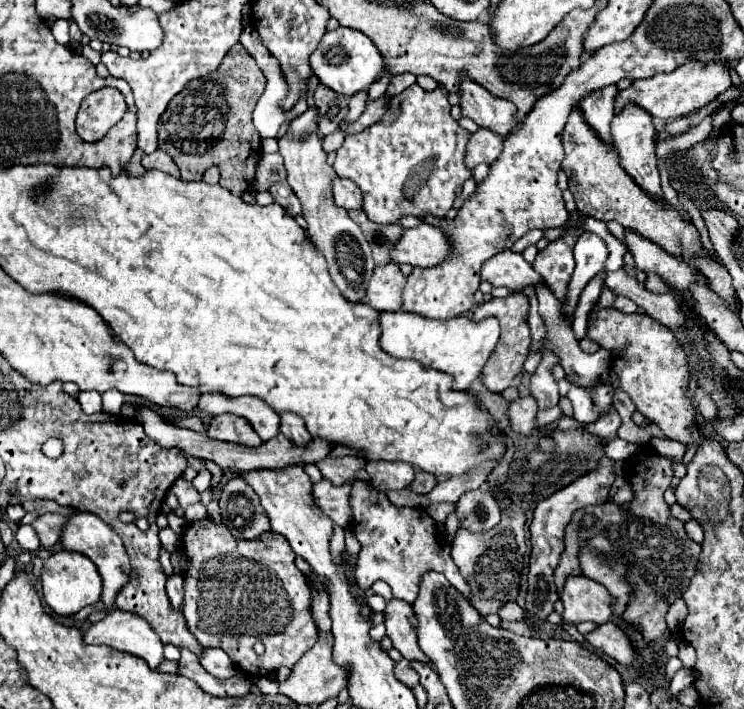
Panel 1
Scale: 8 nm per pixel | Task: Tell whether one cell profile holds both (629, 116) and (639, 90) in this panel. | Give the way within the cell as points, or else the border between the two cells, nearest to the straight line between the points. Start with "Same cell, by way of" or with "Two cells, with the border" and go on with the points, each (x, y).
Two cells, with the border (615, 112), (620, 112), (624, 108), (624, 105), (636, 104), (639, 105), (641, 108), (644, 108), (653, 117)

